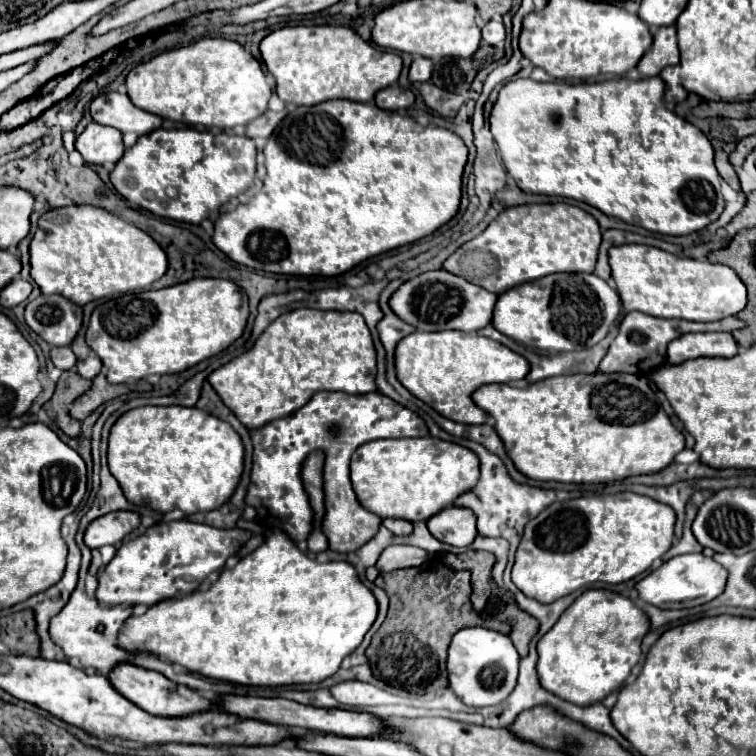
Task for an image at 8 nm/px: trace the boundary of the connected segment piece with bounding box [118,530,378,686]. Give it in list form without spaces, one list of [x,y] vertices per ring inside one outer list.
[[[274,530],[266,542],[242,558],[232,570],[224,570],[206,592],[192,592],[184,598],[170,598],[154,604],[142,616],[130,618],[118,642],[126,650],[150,650],[166,656],[200,676],[244,684],[244,686],[292,686],[322,682],[336,674],[340,662],[352,654],[378,614],[374,594],[360,582],[350,562],[316,562],[302,554],[292,538]]]

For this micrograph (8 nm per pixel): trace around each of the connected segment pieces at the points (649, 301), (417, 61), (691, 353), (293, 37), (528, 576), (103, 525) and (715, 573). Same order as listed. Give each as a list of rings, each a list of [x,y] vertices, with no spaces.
[[[622,244],[610,248],[610,266],[626,312],[638,310],[658,318],[714,322],[734,316],[746,306],[746,286],[724,264],[674,255],[642,244]]]
[[[416,56],[410,66],[410,82],[426,82],[432,76],[432,60]]]
[[[692,332],[682,334],[680,338],[674,338],[668,344],[668,364],[682,364],[692,358],[700,356],[736,356],[738,344],[728,332]]]
[[[286,26],[262,40],[260,54],[276,78],[276,94],[296,106],[336,98],[372,102],[374,94],[392,86],[402,70],[402,58],[396,52],[370,46],[348,26]]]
[[[642,494],[591,495],[554,502],[528,522],[512,566],[512,582],[530,598],[550,604],[592,582],[620,584],[648,570],[674,540],[676,514]]]
[[[108,512],[86,528],[84,544],[94,550],[106,544],[118,544],[126,534],[140,526],[140,516],[136,512]]]
[[[682,554],[670,558],[660,568],[652,570],[646,578],[642,578],[636,584],[636,590],[642,602],[658,608],[692,608],[720,596],[726,586],[726,578],[726,568],[720,566],[714,558],[708,558],[704,554]]]

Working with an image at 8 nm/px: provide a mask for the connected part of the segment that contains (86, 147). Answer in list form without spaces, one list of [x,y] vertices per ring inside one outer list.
[[[90,122],[76,138],[76,150],[88,164],[116,164],[124,154],[122,132]]]

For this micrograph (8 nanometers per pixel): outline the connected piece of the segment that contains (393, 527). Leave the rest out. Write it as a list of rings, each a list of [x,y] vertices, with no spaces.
[[[386,518],[382,520],[382,524],[396,536],[410,536],[412,534],[412,522],[408,520],[394,520],[394,518]]]

